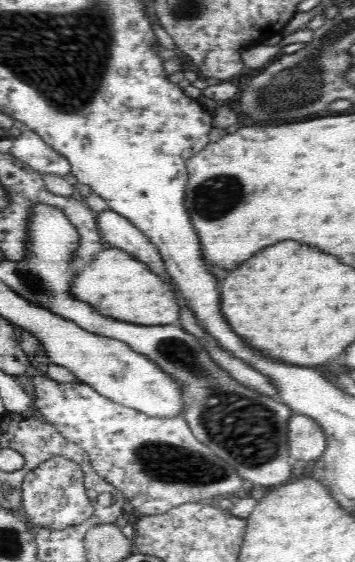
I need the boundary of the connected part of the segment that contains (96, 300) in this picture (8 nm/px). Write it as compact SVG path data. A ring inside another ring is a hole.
M105 245L90 264L80 267L69 292L108 318L129 324L171 325L179 321L181 315L181 306L177 302L173 284L163 280L163 276L157 275L147 264L133 258L121 248Z

